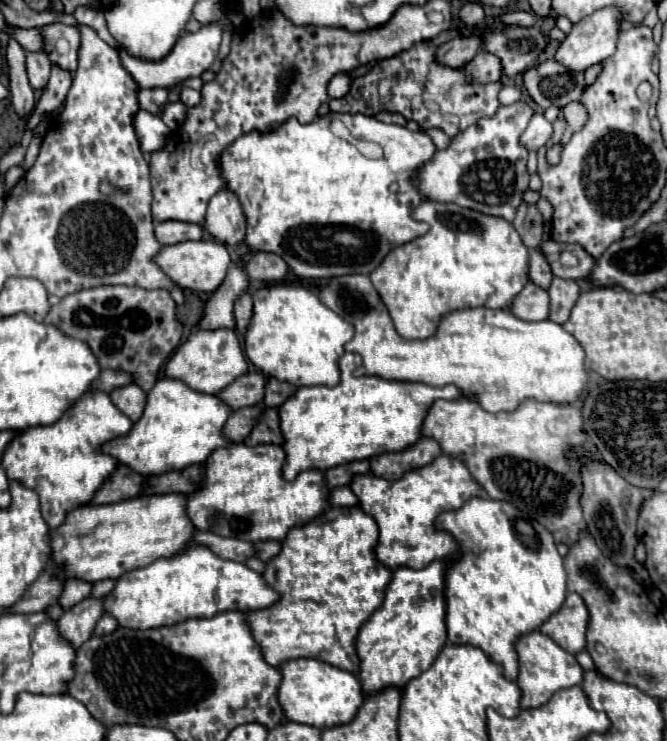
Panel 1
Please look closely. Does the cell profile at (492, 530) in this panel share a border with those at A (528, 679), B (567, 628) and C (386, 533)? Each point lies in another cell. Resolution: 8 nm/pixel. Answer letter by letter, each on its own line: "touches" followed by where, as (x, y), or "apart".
A: touches (517, 652)
B: touches (554, 613)
C: touches (454, 510)

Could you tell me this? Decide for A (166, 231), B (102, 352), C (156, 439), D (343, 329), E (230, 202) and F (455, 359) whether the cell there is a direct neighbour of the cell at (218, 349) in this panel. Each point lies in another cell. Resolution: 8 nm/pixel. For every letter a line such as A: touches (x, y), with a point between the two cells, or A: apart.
A: apart
B: touches (171, 354)
C: touches (189, 386)
D: touches (245, 356)
E: apart
F: apart

